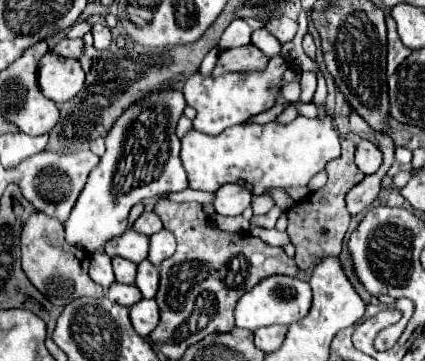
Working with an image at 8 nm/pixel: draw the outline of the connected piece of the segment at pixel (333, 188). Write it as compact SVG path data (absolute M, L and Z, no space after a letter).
M341 135L341 155L333 161L327 163L325 171L329 175L325 187L321 187L319 191L311 193L307 199L303 199L301 203L297 203L295 207L289 209L289 227L287 233L291 237L291 243L295 245L297 253L295 253L295 263L299 269L307 269L313 263L317 263L323 257L335 257L341 251L343 245L343 237L349 229L349 221L351 215L345 207L345 195L349 193L351 187L355 187L365 175L357 169L355 161L353 161L353 153L355 153L355 145L345 139Z

